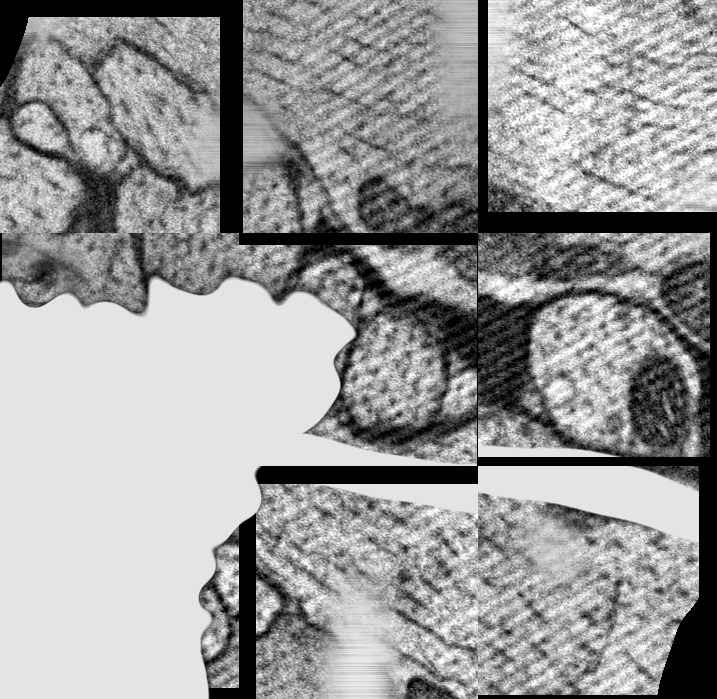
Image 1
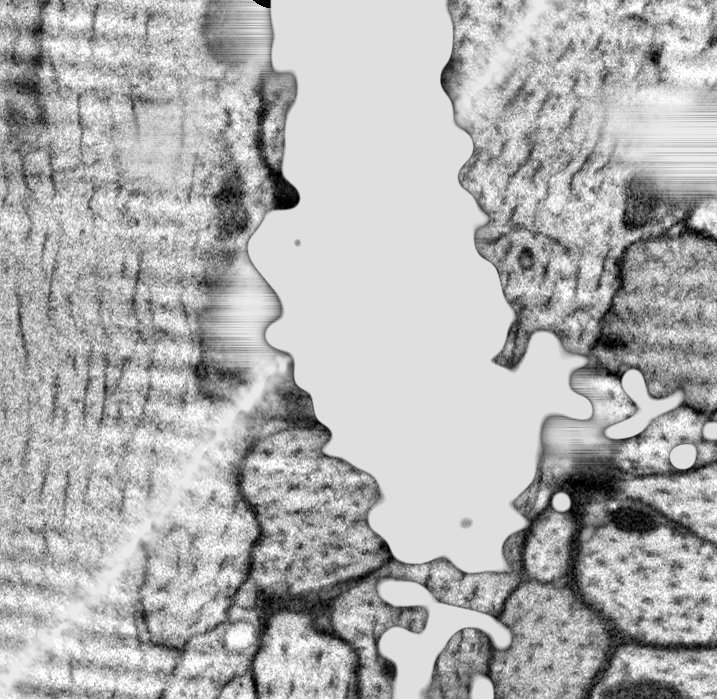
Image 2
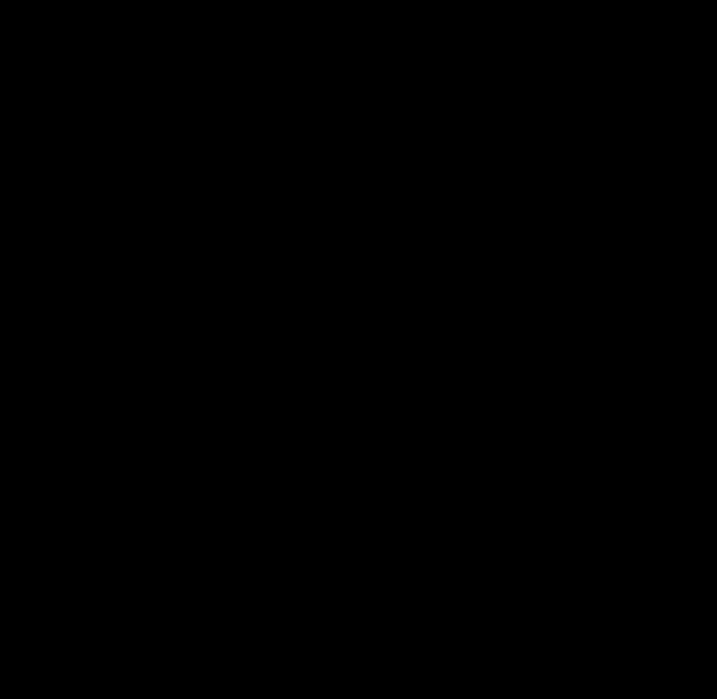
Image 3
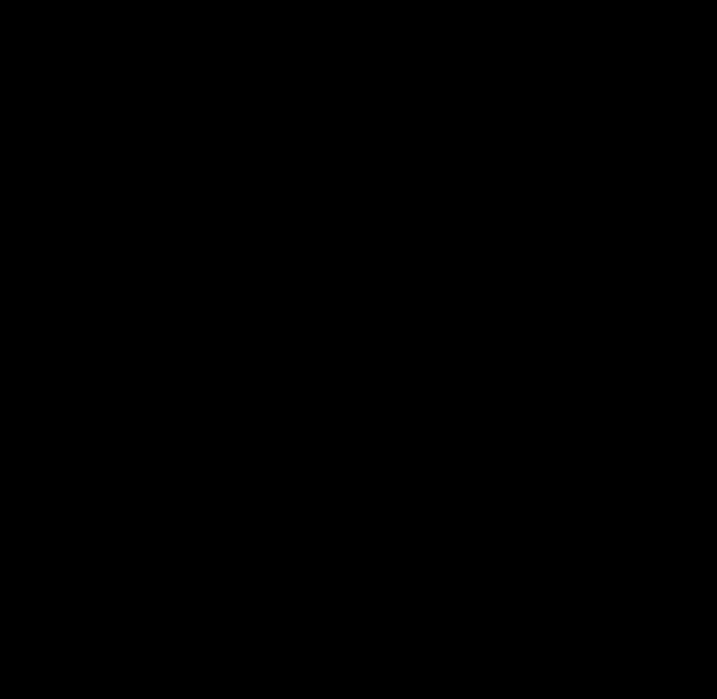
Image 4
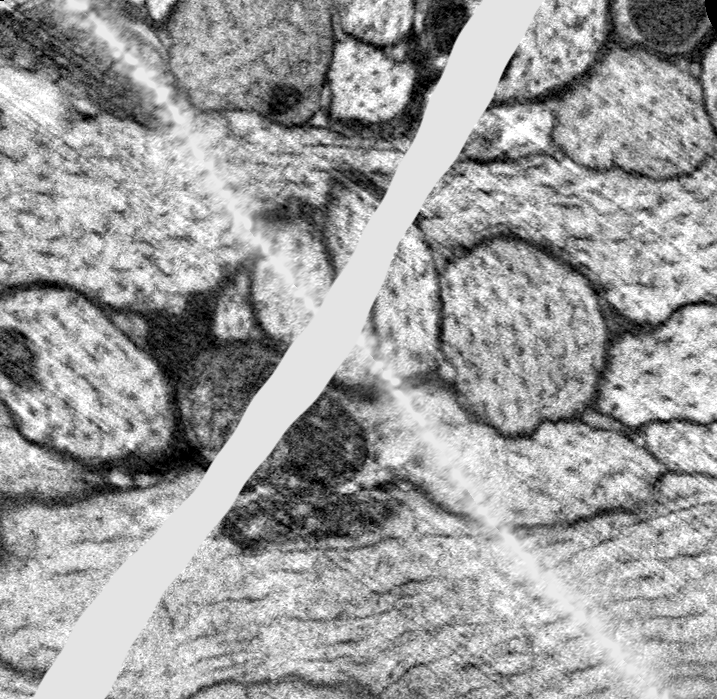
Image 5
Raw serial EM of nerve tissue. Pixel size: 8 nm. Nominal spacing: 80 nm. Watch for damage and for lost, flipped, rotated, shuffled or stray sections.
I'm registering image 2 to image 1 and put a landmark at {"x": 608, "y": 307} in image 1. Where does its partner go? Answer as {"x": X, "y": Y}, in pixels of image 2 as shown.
{"x": 269, "y": 116}

